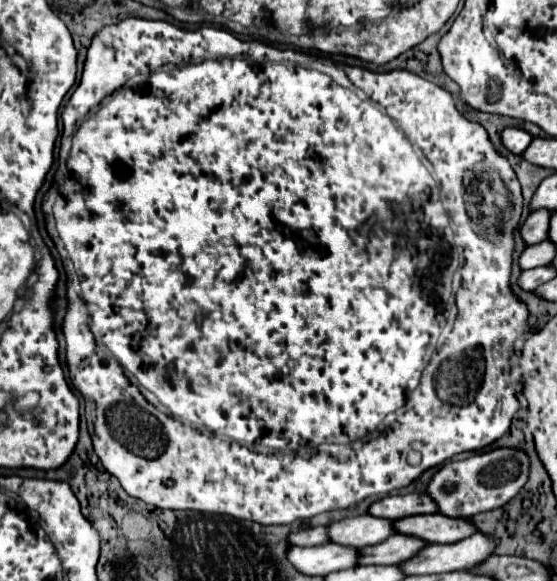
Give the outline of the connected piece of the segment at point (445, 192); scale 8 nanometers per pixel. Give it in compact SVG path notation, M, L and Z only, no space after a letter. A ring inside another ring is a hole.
M125 18L125 20L121 20L121 22L119 22L119 24L113 24L113 26L105 26L105 28L101 28L101 32L97 32L97 34L95 34L95 36L93 36L93 40L91 40L91 46L89 46L89 50L91 50L91 58L87 58L87 60L85 60L85 70L83 70L83 76L81 76L81 78L85 78L85 80L81 80L81 82L79 82L79 86L77 86L77 90L75 90L75 92L73 92L73 96L71 96L71 98L69 98L69 102L67 102L67 106L65 106L65 110L63 110L63 126L65 126L65 132L63 132L63 134L73 134L73 132L75 132L75 133L76 133L76 132L77 132L77 134L75 134L75 136L73 136L73 135L72 135L72 137L73 137L73 146L72 146L72 137L68 137L68 138L66 138L66 137L64 137L64 136L63 136L63 134L62 134L62 137L61 137L61 146L60 146L60 154L59 154L59 163L60 163L60 164L59 164L59 167L58 167L58 169L60 169L60 170L61 170L61 171L60 171L60 172L58 172L58 174L61 174L61 177L62 177L62 178L64 178L64 180L66 180L66 179L67 179L67 178L73 178L73 182L65 182L65 184L63 184L63 186L61 186L61 188L59 188L59 198L57 198L57 200L55 200L55 206L53 206L53 216L55 216L55 222L57 222L57 232L59 232L59 238L61 238L61 240L63 240L63 244L65 244L65 248L67 248L67 252L69 252L69 258L71 258L71 260L73 260L73 264L75 264L75 270L77 270L77 272L79 272L79 274L81 274L81 282L80 282L80 286L79 286L79 285L77 285L77 284L76 284L76 283L78 283L78 279L77 279L77 280L75 280L75 281L74 281L74 280L73 280L73 276L77 276L77 274L69 274L69 278L67 278L67 312L65 312L65 318L63 318L63 326L61 326L61 332L63 332L63 336L65 336L65 344L67 344L67 348L65 348L65 358L67 358L67 366L69 366L69 370L71 370L71 382L73 382L73 386L75 386L75 388L77 388L77 390L79 390L79 392L81 392L81 394L83 394L83 398L85 398L85 418L87 418L87 430L89 430L89 434L91 434L91 436L93 436L93 438L91 438L91 440L93 440L93 448L95 448L95 454L97 454L97 456L99 456L99 460L101 460L101 464L103 464L103 468L105 468L105 470L107 470L107 472L109 472L109 474L113 474L113 476L115 476L115 478L117 478L117 480L119 480L119 482L121 482L121 486L123 486L123 488L125 488L125 492L127 492L127 494L129 494L129 496L133 496L133 498L139 498L139 500L143 500L143 502L147 502L147 504L153 504L153 506L157 506L157 508L167 508L167 510L197 510L197 512L211 512L211 514L229 514L229 516L235 516L235 518L243 518L243 520L253 520L253 522L259 522L259 524L291 524L291 522L295 522L295 520L307 520L307 518L311 518L311 516L317 516L317 514L321 514L321 512L329 512L329 510L341 510L341 508L349 508L349 506L355 506L355 504L359 504L359 502L363 502L363 500L365 500L365 498L367 498L367 496L377 496L377 494L389 494L389 492L393 492L393 490L399 490L399 488L405 488L405 486L409 486L409 484L411 484L411 482L413 482L413 480L417 480L417 478L419 478L419 476L421 476L421 474L423 474L423 472L425 472L425 470L429 470L429 468L433 468L433 466L437 466L437 464L443 464L443 462L445 462L445 460L449 460L449 458L451 458L451 456L455 456L455 454L461 454L461 452L471 452L471 450L479 450L479 448L485 448L485 446L489 446L489 444L493 444L493 442L495 442L495 440L499 440L499 438L501 438L501 436L503 436L503 434L505 434L505 432L507 432L507 430L509 430L509 426L511 426L511 418L513 418L513 414L515 414L515 412L517 412L517 410L519 410L519 406L521 406L521 402L519 402L519 398L517 398L517 394L515 394L515 388L513 388L513 378L511 378L511 350L513 350L513 344L515 344L515 340L517 340L517 338L519 338L519 336L523 336L523 332L525 332L525 330L527 330L527 326L525 326L525 324L527 324L527 320L529 320L529 308L527 308L527 304L525 304L525 302L523 302L523 300L521 300L521 298L519 298L519 296L517 296L517 294L515 294L515 292L513 292L513 290L511 290L511 266L513 266L513 252L515 252L515 244L513 244L513 240L511 240L511 242L509 242L509 244L501 244L501 242L499 242L499 244L495 244L495 242L491 242L491 240L487 240L487 238L483 238L483 236L479 236L479 234L475 234L475 232L473 232L473 230L472 230L472 229L471 229L471 219L470 219L470 218L469 218L469 216L468 216L468 214L467 214L467 211L466 211L466 209L465 209L465 204L464 204L464 203L463 203L463 197L464 197L464 194L465 194L465 192L466 192L466 190L465 190L465 186L464 186L464 183L463 183L463 177L464 177L464 174L465 174L465 172L466 172L466 171L467 171L467 170L471 170L471 168L473 168L473 166L475 166L475 164L477 164L477 162L485 162L485 160L487 160L487 162L489 162L489 164L491 164L491 166L493 166L493 168L497 168L497 170L499 170L499 174L501 174L501 178L503 178L503 182L505 182L505 184L507 184L507 188L509 188L509 190L511 190L511 198L513 198L513 200L523 200L523 196L521 196L521 184L519 184L519 180L517 180L517 174L515 174L515 170L513 170L513 168L511 168L511 164L509 164L509 160L507 160L507 158L505 158L505 156L503 156L503 154L501 154L501 152L497 152L497 150L495 150L495 146L493 146L493 142L491 142L491 140L489 140L489 136L487 136L487 132L485 132L485 128L481 128L481 124L479 124L479 122L471 122L471 120L467 120L467 118L465 118L465 116L463 116L463 114L461 114L461 112L459 112L459 110L457 110L457 108L455 108L455 102L453 102L453 96L451 96L451 92L447 92L447 90L445 90L445 88L441 88L441 86L437 86L437 84L433 84L433 82L429 82L429 80L425 80L425 78L421 78L421 76L419 76L419 74L413 74L413 72L409 72L409 70L391 70L391 72L371 72L371 70L365 70L365 68L361 68L361 66L347 66L347 65L344 65L344 64L337 64L337 63L336 63L336 62L334 62L334 61L333 61L333 60L332 60L332 59L331 59L331 58L330 58L330 57L322 57L322 56L321 56L321 57L319 57L319 56L318 56L318 55L317 55L317 56L316 56L316 55L315 55L315 54L313 54L313 53L310 53L310 52L307 52L307 51L304 51L304 52L303 52L303 51L299 51L299 50L298 50L298 51L297 51L297 50L295 50L295 49L284 49L284 50L279 50L279 48L275 48L275 46L271 46L271 44L265 44L265 42L261 42L261 40L249 40L249 42L247 42L247 40L239 40L239 38L237 38L237 36L233 36L233 34L231 34L231 32L227 32L227 30L223 30L223 28L209 28L209 26L205 26L205 28L197 28L197 30L185 30L185 28L179 28L179 26L175 26L175 24L171 24L171 22L163 22L163 20L143 20L143 18ZM301 59L309 59L309 60L312 60L312 61L315 61L315 62L325 62L325 64L328 64L328 65L330 65L330 75L329 75L329 74L328 74L328 75L327 75L327 74L324 74L324 73L323 73L323 72L319 72L319 70L311 70L311 68L303 68L303 64L307 64L307 60L301 60ZM137 74L141 74L141 76L147 76L147 80L145 80L145 82L143 82L143 84L139 84L139 86L131 86L131 88L129 88L129 86L123 86L123 84L125 84L125 82L127 82L127 80L129 80L129 78L133 78L133 76L137 76ZM111 92L113 92L113 98L111 98L111 102L107 102L107 104L103 104L103 106L101 106L101 108L99 108L99 110L97 110L97 112L93 112L93 114L91 114L91 116L89 116L89 115L88 115L88 116L87 116L87 112L89 112L89 110L91 110L91 108L93 108L93 106L97 106L97 104L99 104L99 102L101 102L101 100L103 100L103 98L105 98L105 96L107 96L107 94L111 94ZM449 224L454 224L454 226L453 226L453 227L452 227L452 229L451 229L451 230L453 230L453 232L455 232L455 233L456 233L456 236L455 236L455 240L456 240L456 243L457 243L457 244L459 244L459 246L461 246L461 248L463 248L463 252L465 252L465 266L463 266L463 270L461 270L461 276L463 276L463 284L461 284L461 288L459 288L459 290L457 290L457 308L459 308L459 314L457 314L457 320L455 320L455 326L453 326L453 330L451 330L451 334L449 334L449 344L444 344L444 345L443 345L443 346L442 346L442 348L441 348L441 349L440 349L440 350L438 350L438 351L436 351L436 352L434 352L434 353L433 353L433 350L435 350L435 346L437 346L437 340L439 340L439 334L441 334L441 328L443 328L443 326L445 326L445 316L443 316L443 308L445 308L445 296L453 296L453 274L455 274L455 268L453 268L453 266L451 266L451 262L453 262L453 250L451 250L451 244L449 244L449 242L447 242L447 238L445 238L445 230L447 230L447 226L449 226ZM477 346L479 346L479 348L481 348L481 350L483 350L483 360L485 360L485 378L483 378L483 386L481 386L481 390L479 390L479 394L477 394L477 398L475 398L475 400L473 400L473 402L471 402L471 404L469 404L469 406L453 406L453 404L445 404L445 402L443 402L443 400L439 400L439 396L437 396L437 394L435 394L435 388L433 388L433 380L431 380L431 374L425 374L425 372L423 372L423 370L438 370L438 369L439 369L439 366L440 366L440 365L441 365L441 364L442 364L442 363L443 363L443 362L444 362L444 361L445 361L445 360L448 360L448 359L449 359L449 358L454 358L454 357L455 357L455 356L459 356L459 355L457 355L457 354L459 354L459 352L463 352L463 350L469 350L469 348L477 348ZM173 368L175 368L175 370L177 370L177 372L181 372L181 374L183 374L183 380L179 380L179 376L177 376L177 378L175 378L175 380L173 380L173 378L171 378L171 372L173 372ZM415 390L419 390L419 398L417 398L417 404L415 404L415 408L411 408L411 410L407 410L407 412L405 412L405 414L403 414L403 416L401 416L401 420L399 420L399 422L397 422L397 424L395 424L395 426L393 426L393 428L391 428L391 430L385 430L385 432L383 432L383 434L379 434L379 436L377 436L377 426L379 426L379 424L381 424L381 422L383 422L383 420L385 420L385 416L387 416L387 414L391 414L391 412L395 412L395 410L397 410L397 408L401 408L401 406L405 406L405 402L407 402L407 398L409 398L409 394L411 394L411 392L415 392ZM321 444L345 444L345 446L349 446L349 448L347 448L347 456L345 456L345 458L339 458L339 456L337 456L337 454L325 454L325 452L321 452L321 450L319 450L319 448L317 448L317 446L321 446ZM411 452L417 452L417 456L419 456L419 460L417 460L417 464L411 464Z

